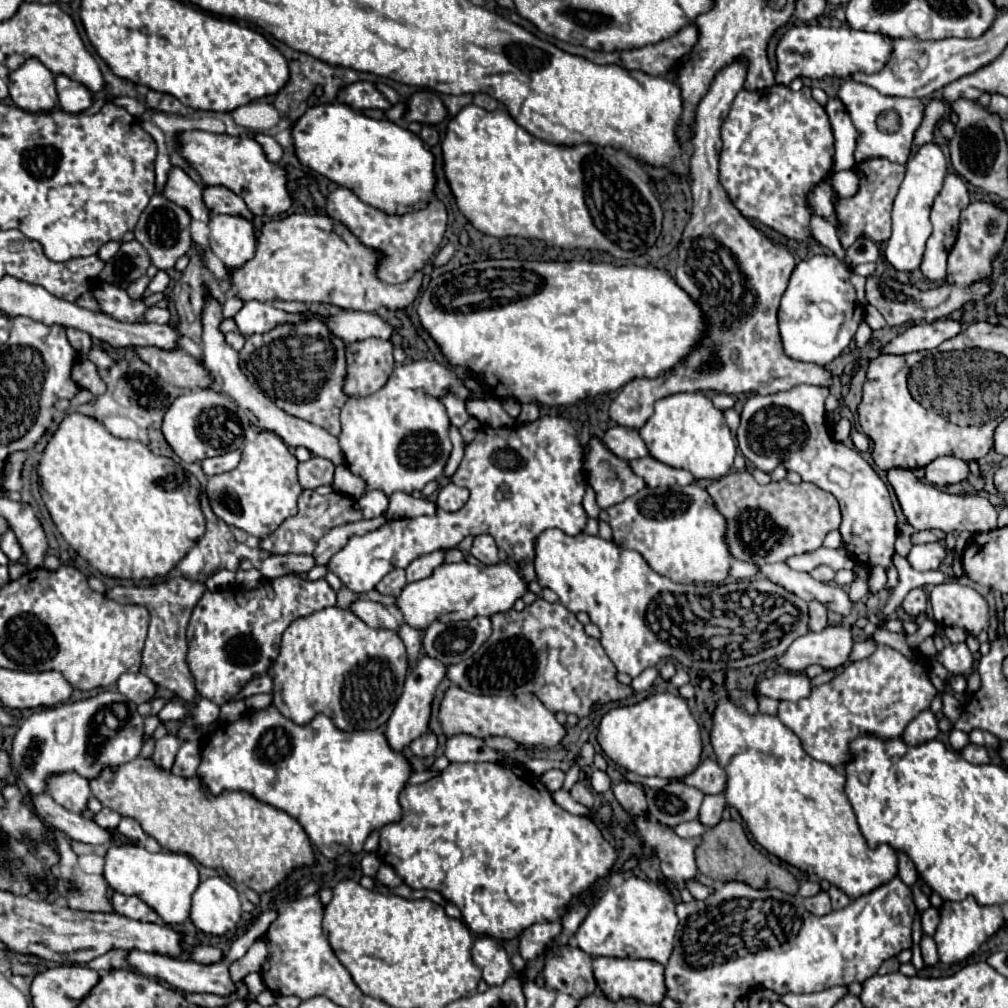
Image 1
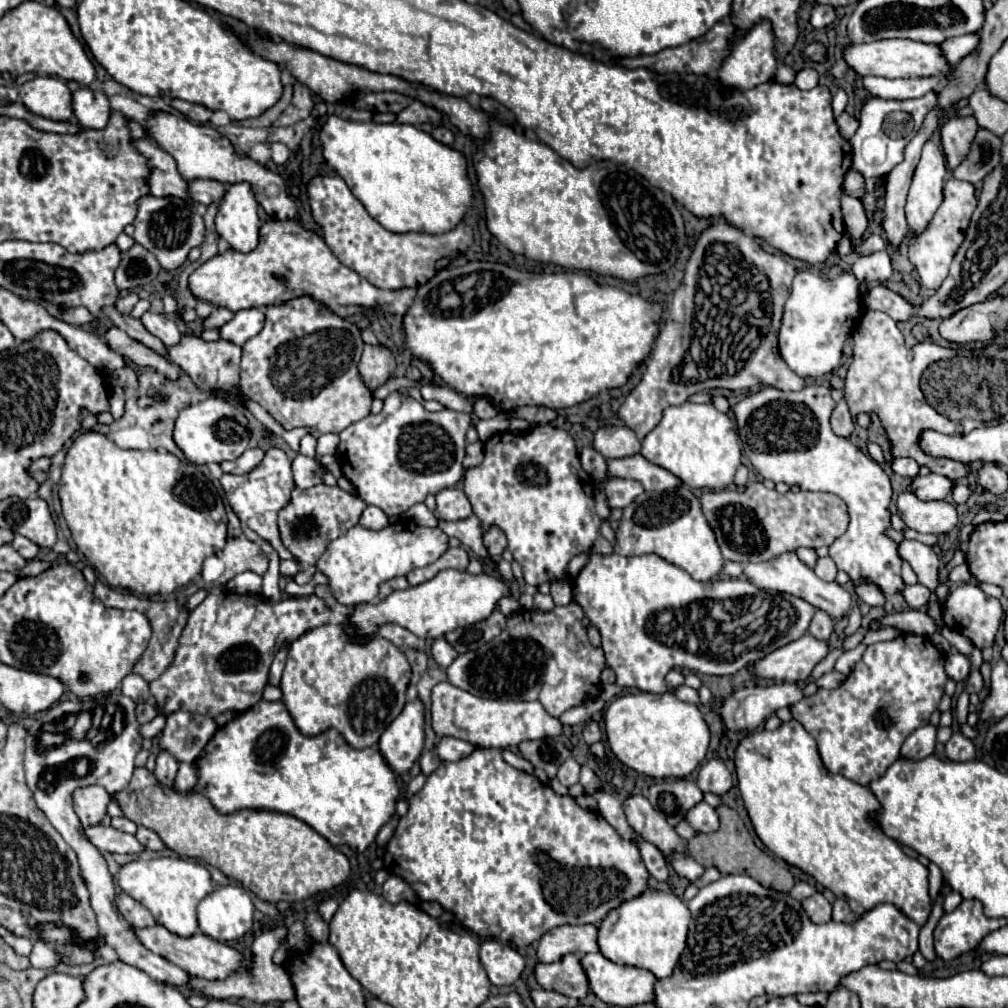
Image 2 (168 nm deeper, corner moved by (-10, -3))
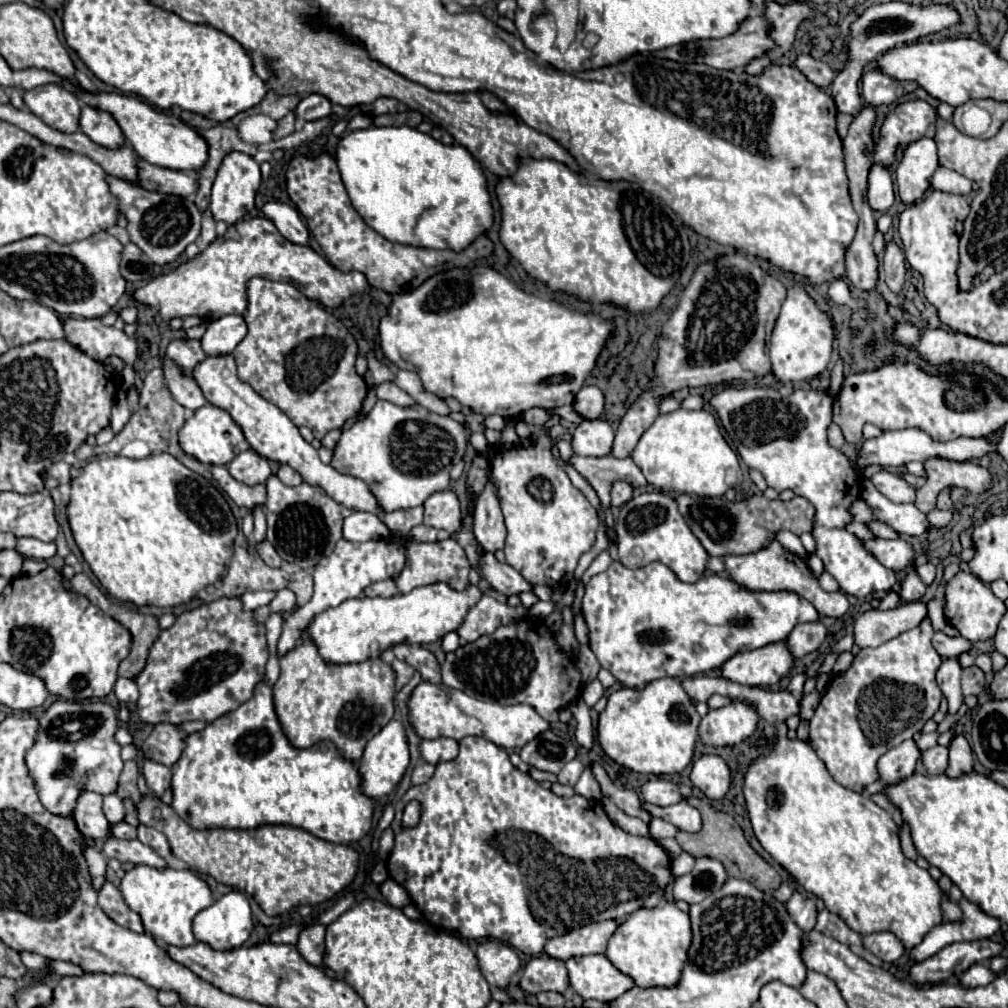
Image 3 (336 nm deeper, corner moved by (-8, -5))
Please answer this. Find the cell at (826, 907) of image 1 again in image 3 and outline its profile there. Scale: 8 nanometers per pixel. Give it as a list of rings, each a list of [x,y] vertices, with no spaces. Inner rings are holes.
[[[794,893],[790,897],[790,901],[786,903],[786,909],[790,913],[790,917],[794,919],[794,923],[804,929],[804,931],[812,931],[814,925],[816,925],[816,915],[818,915],[818,909],[816,909],[816,899],[812,895],[806,895],[806,893]]]

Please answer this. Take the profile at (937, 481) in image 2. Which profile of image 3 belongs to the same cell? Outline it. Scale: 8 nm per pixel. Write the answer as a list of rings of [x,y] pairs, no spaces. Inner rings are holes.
[[[880,471],[872,477],[872,483],[882,495],[886,495],[894,503],[914,503],[916,501],[916,489],[894,473]]]

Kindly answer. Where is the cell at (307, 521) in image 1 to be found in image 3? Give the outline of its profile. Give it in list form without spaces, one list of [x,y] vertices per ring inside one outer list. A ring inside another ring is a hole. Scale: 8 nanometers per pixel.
[[[276,475],[268,479],[266,489],[268,501],[264,509],[268,519],[268,541],[284,561],[294,563],[300,569],[314,567],[318,563],[318,557],[328,555],[334,549],[336,541],[342,539],[342,523],[354,509],[342,507],[318,485],[302,483],[298,487],[286,487]]]

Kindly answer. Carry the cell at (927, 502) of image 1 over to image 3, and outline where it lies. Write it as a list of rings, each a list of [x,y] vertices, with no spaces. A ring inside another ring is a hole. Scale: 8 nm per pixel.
[[[868,479],[862,483],[862,499],[874,509],[878,521],[888,523],[902,535],[922,535],[930,529],[928,517],[920,509],[916,509],[916,505],[892,503],[882,493],[878,493]]]

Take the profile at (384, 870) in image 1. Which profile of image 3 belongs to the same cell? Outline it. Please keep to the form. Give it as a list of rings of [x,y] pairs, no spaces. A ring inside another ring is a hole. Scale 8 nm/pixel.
[[[392,879],[384,881],[384,883],[382,883],[382,887],[380,887],[380,891],[382,891],[384,899],[386,899],[390,905],[398,907],[398,909],[402,909],[402,907],[410,905],[410,897],[406,895],[404,887],[398,887],[398,883],[394,883]]]

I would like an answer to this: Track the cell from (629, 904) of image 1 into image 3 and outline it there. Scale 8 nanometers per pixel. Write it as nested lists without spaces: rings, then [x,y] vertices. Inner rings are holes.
[[[668,901],[658,907],[642,907],[630,913],[618,923],[618,929],[608,939],[606,957],[608,961],[630,975],[638,987],[672,987],[680,979],[682,965],[692,941],[688,913],[680,911],[676,903]]]

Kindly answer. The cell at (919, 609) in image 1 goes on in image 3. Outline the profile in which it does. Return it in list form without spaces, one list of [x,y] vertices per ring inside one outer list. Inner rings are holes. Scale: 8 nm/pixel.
[[[908,571],[908,575],[902,581],[902,587],[900,587],[902,601],[906,601],[906,603],[908,601],[920,601],[924,593],[926,593],[926,585],[920,581],[920,577],[914,571]]]

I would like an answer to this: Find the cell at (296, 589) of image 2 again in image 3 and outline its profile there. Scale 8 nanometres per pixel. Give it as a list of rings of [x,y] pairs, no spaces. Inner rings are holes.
[[[250,591],[250,593],[244,593],[240,599],[244,603],[244,609],[248,611],[254,611],[266,603],[270,603],[274,599],[274,591]]]

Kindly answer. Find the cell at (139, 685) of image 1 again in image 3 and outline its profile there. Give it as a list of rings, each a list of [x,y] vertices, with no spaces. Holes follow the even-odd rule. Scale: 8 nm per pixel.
[[[118,677],[116,685],[114,685],[114,693],[116,693],[118,701],[128,705],[128,707],[134,707],[138,701],[138,695],[140,695],[134,679],[126,679],[126,677]]]

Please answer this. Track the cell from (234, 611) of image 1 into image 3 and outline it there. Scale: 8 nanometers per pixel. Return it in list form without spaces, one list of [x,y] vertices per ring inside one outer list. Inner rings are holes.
[[[222,597],[208,605],[200,605],[196,609],[184,611],[176,623],[162,631],[156,643],[150,649],[148,663],[144,671],[136,677],[140,699],[138,699],[138,715],[144,723],[156,725],[160,721],[168,723],[186,723],[194,719],[214,721],[234,707],[240,707],[254,695],[254,687],[264,677],[264,667],[270,657],[266,643],[266,627],[256,621],[254,611],[246,611],[238,597]]]

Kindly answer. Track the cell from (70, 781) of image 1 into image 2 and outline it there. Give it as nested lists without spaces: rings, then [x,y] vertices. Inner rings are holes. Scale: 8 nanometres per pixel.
[[[88,785],[74,793],[74,809],[84,825],[98,825],[106,815],[108,803],[108,791],[98,785]]]

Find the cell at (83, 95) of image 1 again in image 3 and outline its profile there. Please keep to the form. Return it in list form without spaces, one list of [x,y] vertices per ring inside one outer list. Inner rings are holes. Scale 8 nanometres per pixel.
[[[86,105],[82,107],[80,129],[90,139],[94,139],[94,143],[98,143],[102,147],[114,149],[114,147],[120,147],[124,143],[122,129],[114,121],[114,117],[106,115],[106,111],[102,111],[98,107],[86,107]]]

